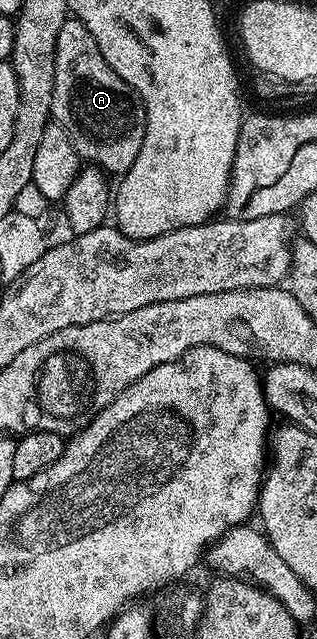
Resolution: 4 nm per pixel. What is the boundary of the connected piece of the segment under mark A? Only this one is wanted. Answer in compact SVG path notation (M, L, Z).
M73 16L67 17L60 36L56 36L56 76L50 113L56 125L68 132L68 140L72 140L72 148L83 163L97 166L110 176L126 174L136 164L146 131L142 99L108 68L108 60L104 60L92 32Z

